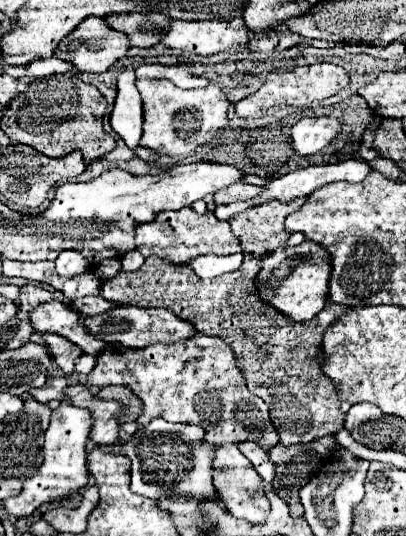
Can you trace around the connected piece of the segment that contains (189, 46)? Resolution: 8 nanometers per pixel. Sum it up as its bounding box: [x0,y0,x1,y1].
[163,19,251,57]

